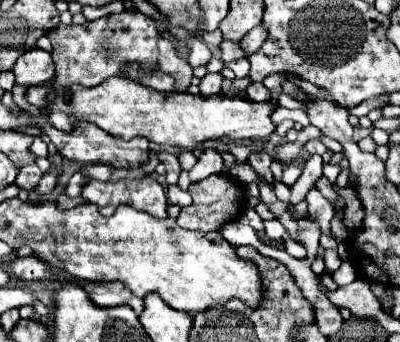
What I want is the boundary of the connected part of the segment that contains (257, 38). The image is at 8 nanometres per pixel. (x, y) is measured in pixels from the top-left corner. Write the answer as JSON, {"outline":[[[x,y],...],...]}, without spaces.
{"outline":[[[258,25],[258,27],[254,27],[254,29],[240,41],[240,47],[244,49],[246,57],[250,57],[252,53],[256,53],[256,51],[262,47],[264,41],[266,41],[266,27],[264,27],[264,25]]]}

